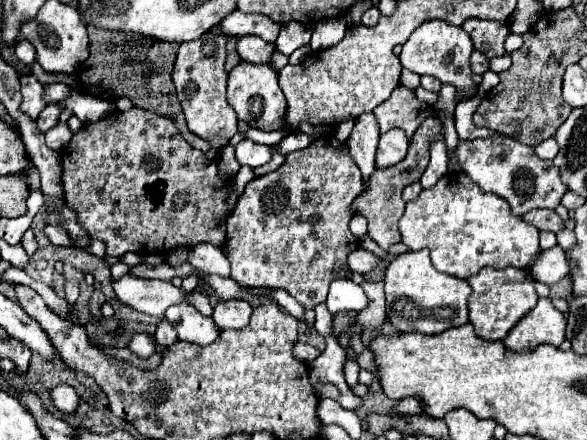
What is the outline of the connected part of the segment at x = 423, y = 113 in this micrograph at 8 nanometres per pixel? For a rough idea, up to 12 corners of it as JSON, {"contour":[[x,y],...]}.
{"contour":[[398,86],[374,110],[382,134],[404,128],[408,138],[432,114],[414,92]]}

